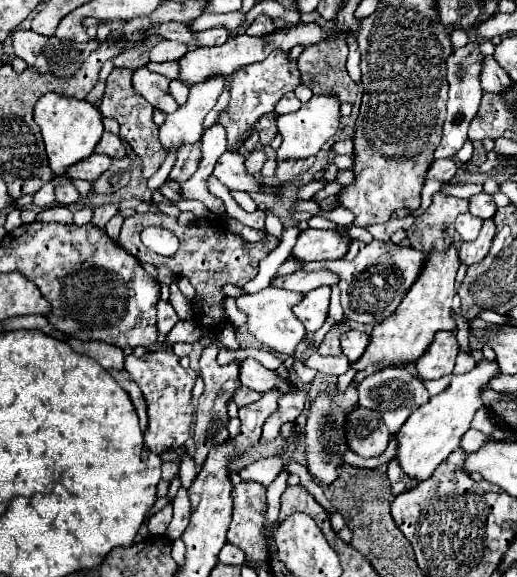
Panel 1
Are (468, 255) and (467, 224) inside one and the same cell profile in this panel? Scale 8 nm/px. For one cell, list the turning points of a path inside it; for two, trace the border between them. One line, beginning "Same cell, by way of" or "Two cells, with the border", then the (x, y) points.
Two cells, with the border (464, 241), (476, 240), (477, 236), (479, 236), (480, 234), (484, 221)

